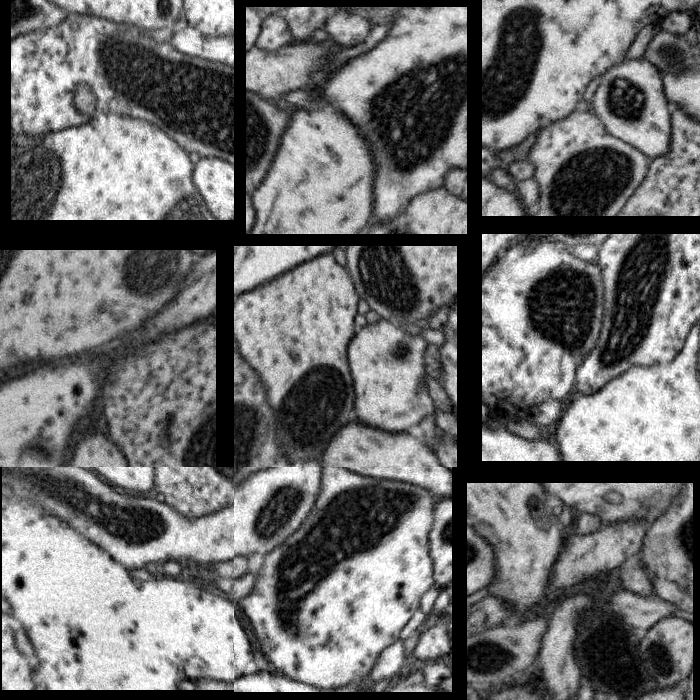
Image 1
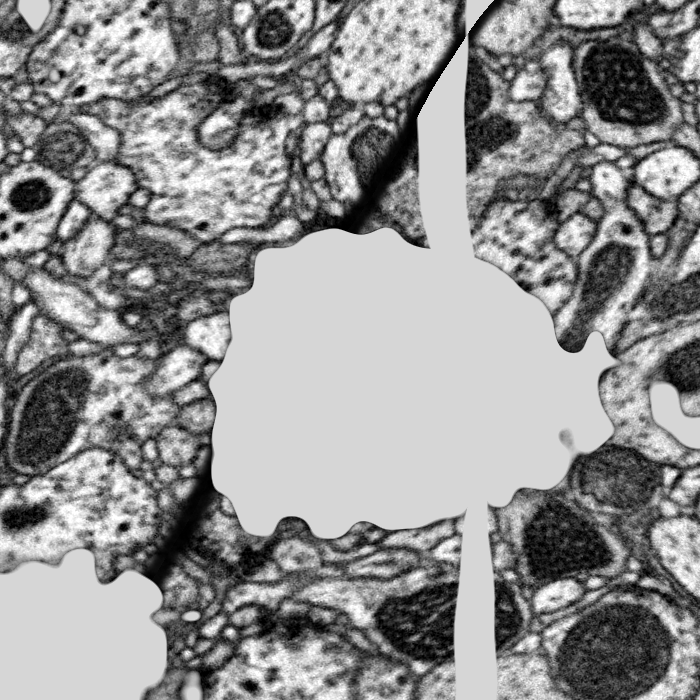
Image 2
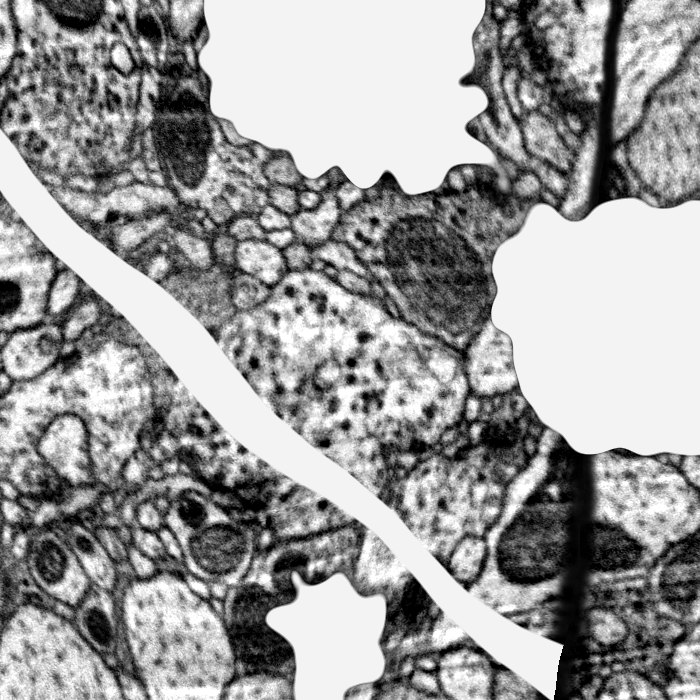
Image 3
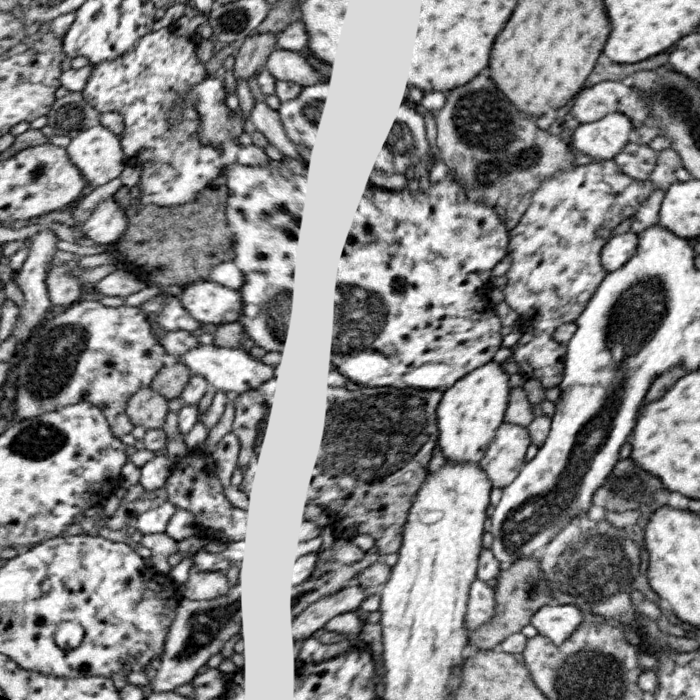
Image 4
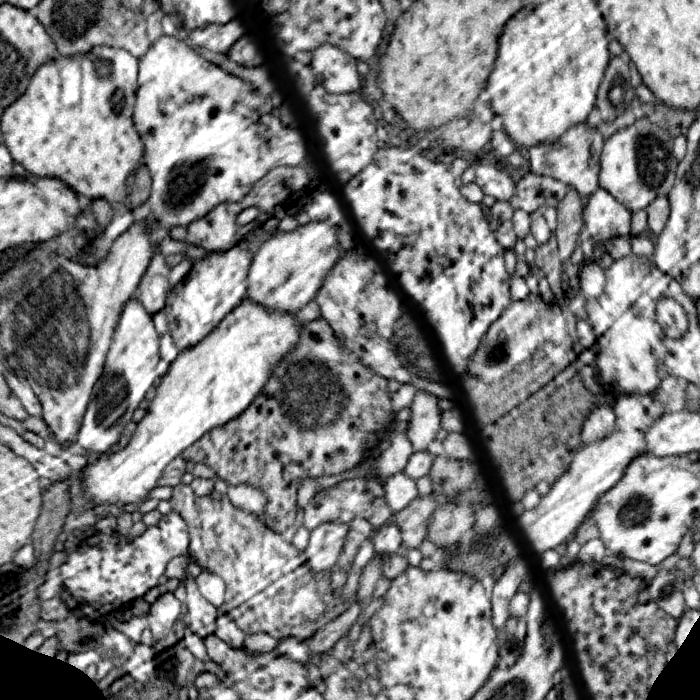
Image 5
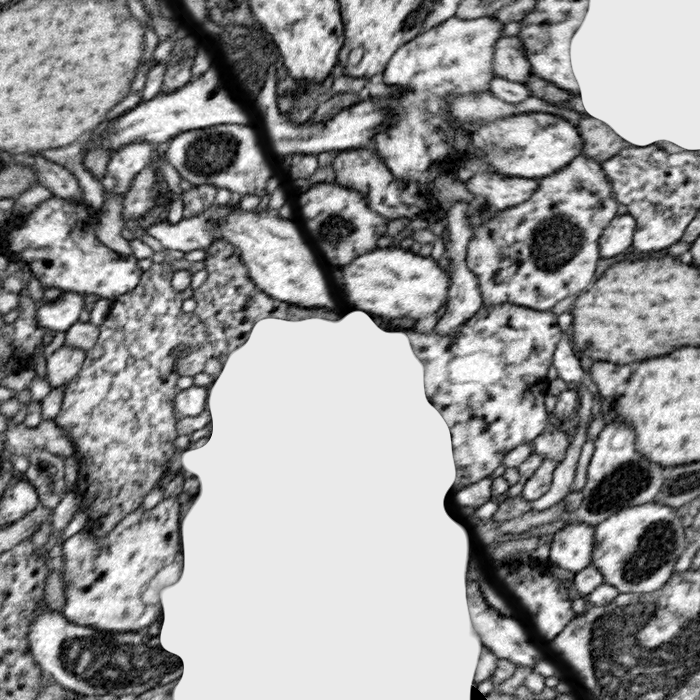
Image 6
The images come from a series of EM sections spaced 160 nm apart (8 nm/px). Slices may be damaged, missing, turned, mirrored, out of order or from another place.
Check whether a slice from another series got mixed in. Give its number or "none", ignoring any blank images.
1

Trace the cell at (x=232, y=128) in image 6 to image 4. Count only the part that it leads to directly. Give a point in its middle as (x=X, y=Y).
(x=638, y=322)

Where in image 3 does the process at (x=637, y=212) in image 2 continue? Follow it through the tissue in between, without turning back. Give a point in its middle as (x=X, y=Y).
(x=542, y=622)

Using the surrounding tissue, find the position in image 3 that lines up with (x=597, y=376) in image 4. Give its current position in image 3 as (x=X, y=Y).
(x=562, y=473)

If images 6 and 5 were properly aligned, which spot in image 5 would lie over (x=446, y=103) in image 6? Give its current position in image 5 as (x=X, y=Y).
(x=207, y=108)

